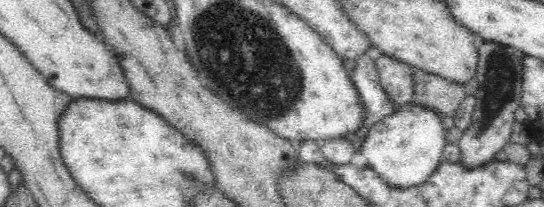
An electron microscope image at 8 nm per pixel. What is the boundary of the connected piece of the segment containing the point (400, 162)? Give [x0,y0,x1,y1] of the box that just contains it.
[356,103,447,189]

